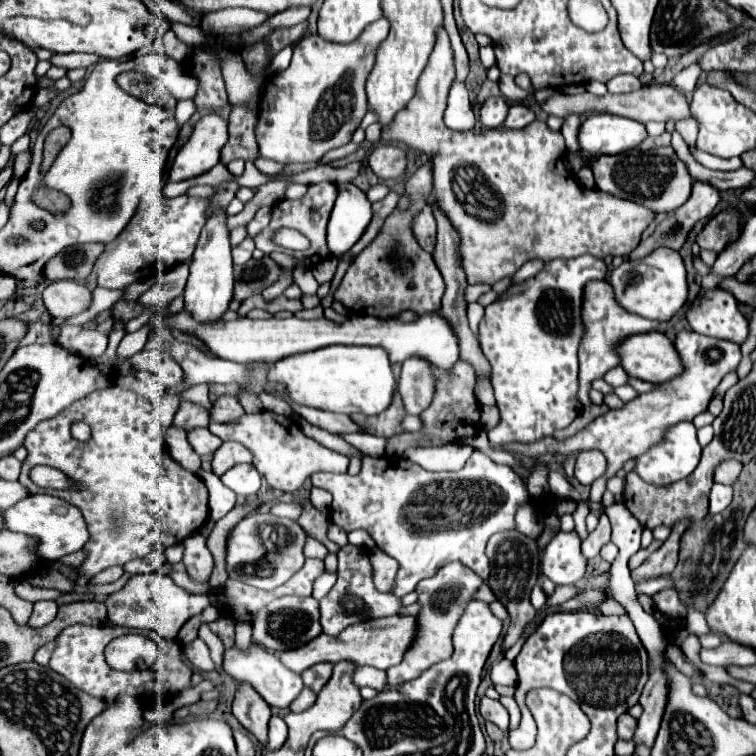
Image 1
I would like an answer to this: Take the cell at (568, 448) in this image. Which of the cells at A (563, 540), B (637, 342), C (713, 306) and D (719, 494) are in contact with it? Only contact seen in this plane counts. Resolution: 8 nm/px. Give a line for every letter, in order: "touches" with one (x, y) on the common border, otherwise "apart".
A: apart
B: touches (681, 363)
C: touches (715, 337)
D: apart

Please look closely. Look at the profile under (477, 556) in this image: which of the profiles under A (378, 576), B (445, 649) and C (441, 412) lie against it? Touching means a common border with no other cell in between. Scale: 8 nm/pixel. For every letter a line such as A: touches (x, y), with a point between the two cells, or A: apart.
A: touches (395, 561)
B: touches (448, 563)
C: touches (394, 456)

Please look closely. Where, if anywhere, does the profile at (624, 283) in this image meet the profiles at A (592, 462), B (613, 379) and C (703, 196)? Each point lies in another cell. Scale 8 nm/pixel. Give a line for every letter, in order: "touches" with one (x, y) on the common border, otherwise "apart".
A: apart
B: apart
C: touches (651, 252)

